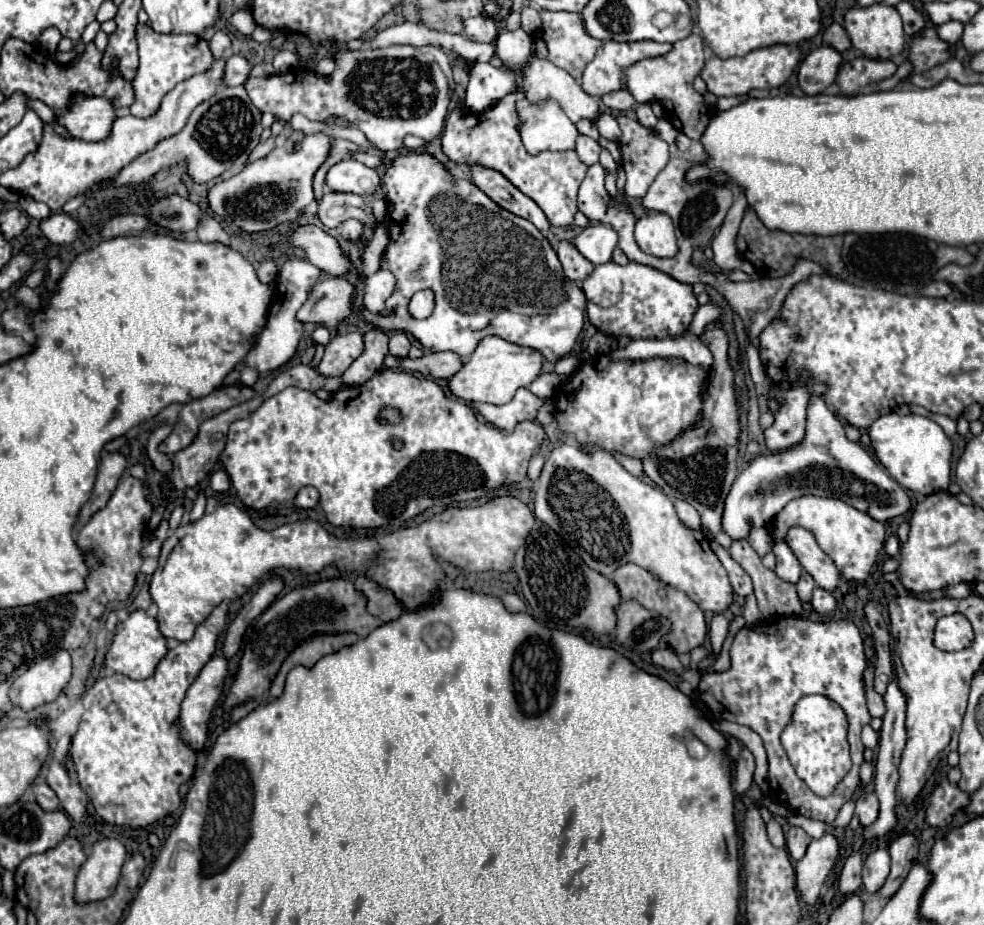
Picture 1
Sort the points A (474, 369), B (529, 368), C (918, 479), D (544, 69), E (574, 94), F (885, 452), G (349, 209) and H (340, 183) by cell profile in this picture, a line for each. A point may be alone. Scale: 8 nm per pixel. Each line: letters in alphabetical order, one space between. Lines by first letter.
A B
C F
D E
G
H

